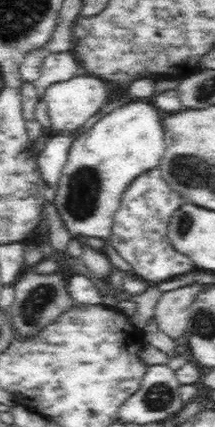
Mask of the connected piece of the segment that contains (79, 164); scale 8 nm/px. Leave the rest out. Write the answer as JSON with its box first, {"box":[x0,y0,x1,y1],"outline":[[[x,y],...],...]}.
{"box":[53,100,165,277],"outline":[[[140,100],[136,104],[130,102],[118,107],[98,120],[88,131],[76,136],[68,146],[67,160],[62,167],[58,190],[56,190],[56,197],[53,201],[56,213],[62,219],[72,238],[78,238],[78,236],[100,238],[104,244],[102,251],[110,259],[110,263],[115,268],[135,277],[138,277],[138,274],[133,270],[133,266],[112,248],[112,227],[126,189],[141,174],[156,169],[162,164],[165,142],[161,120],[158,109],[149,100]]]}

